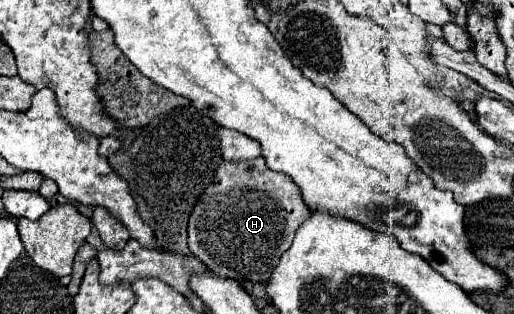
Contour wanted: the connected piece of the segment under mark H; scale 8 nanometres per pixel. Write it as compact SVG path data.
M263 157L251 161L223 161L213 175L213 181L195 203L189 217L189 247L191 253L201 259L209 271L219 277L235 281L267 283L281 255L291 247L291 241L299 225L309 217L309 207L303 203L299 189L291 179L269 171Z

